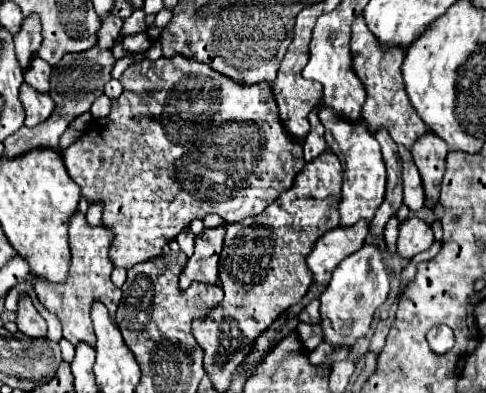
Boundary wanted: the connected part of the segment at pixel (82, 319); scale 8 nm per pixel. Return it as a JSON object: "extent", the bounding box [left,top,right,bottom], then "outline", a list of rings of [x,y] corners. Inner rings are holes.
{"extent":[34,213,122,347],"outline":[[[76,213],[74,219],[70,219],[70,249],[72,249],[72,261],[70,261],[70,277],[66,283],[46,283],[44,279],[34,277],[34,291],[40,299],[40,303],[54,313],[64,331],[64,339],[70,341],[74,347],[78,343],[88,343],[94,347],[94,329],[90,321],[90,309],[94,301],[102,301],[110,313],[110,319],[116,321],[116,309],[122,299],[122,291],[112,283],[110,273],[112,273],[112,263],[108,259],[108,249],[110,249],[110,231],[106,227],[88,227],[86,217],[82,213]]]}

